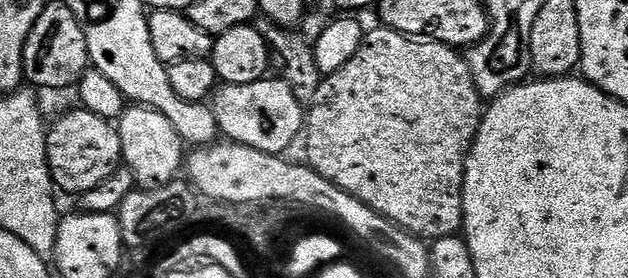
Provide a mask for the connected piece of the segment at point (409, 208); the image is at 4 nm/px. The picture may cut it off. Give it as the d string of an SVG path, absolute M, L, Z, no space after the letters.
M369 29L365 33L364 46L354 56L354 60L350 60L350 64L346 64L338 72L324 78L317 90L316 99L307 107L307 165L317 170L326 180L330 180L330 184L334 184L345 190L350 196L362 200L362 204L366 204L395 226L407 230L409 234L421 240L435 240L451 234L459 235L464 224L464 163L468 160L468 153L472 150L476 133L480 127L480 119L483 118L485 112L480 93L474 84L474 76L470 72L470 64L467 57L455 46L447 46L431 40L409 38L407 34L400 34L396 30L379 29Z

